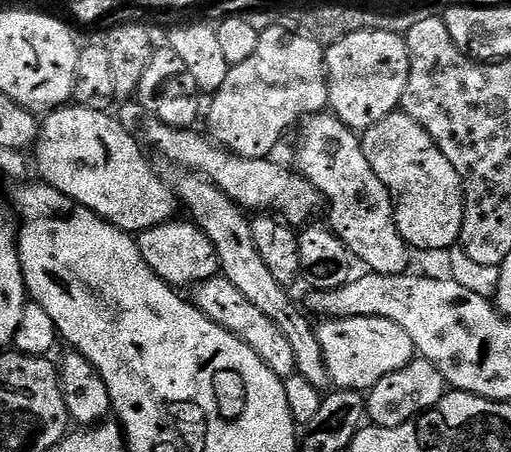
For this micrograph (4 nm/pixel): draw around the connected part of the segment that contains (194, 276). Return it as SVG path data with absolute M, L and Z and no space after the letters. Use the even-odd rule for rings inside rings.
M183 221L163 222L160 226L139 231L138 245L142 252L142 260L146 260L148 267L163 282L173 288L181 288L180 286L195 288L220 274L220 261L214 244L196 227L195 222Z

